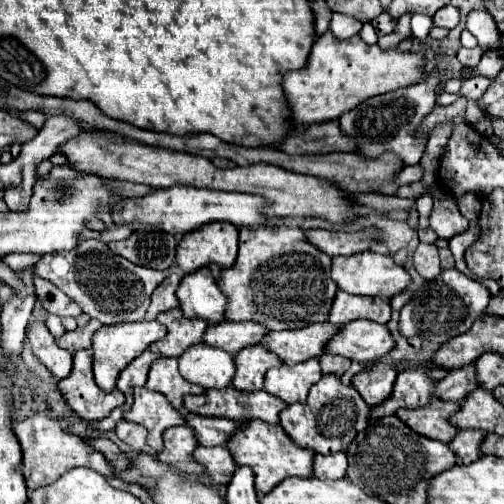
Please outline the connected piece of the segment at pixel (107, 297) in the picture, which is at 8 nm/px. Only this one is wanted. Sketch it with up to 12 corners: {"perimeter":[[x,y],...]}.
{"perimeter":[[100,240],[44,254],[36,276],[110,326],[144,320],[170,270]]}

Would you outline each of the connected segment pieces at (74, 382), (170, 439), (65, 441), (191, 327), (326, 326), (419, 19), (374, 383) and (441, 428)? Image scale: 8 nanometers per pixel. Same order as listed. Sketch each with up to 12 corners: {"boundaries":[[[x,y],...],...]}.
{"boundaries":[[[92,350],[74,354],[58,390],[84,420],[102,420],[124,404],[120,390],[94,382]],[[190,426],[164,432],[158,460],[174,464],[182,474],[202,474],[194,460],[198,446]],[[46,414],[14,424],[30,490],[104,456]],[[180,308],[156,320],[168,336],[150,348],[174,358],[200,344],[208,322],[184,318]],[[318,322],[268,332],[262,346],[294,366],[322,356],[340,328]],[[412,16],[412,38],[426,40],[432,18]],[[374,364],[352,384],[378,406],[392,394],[396,368]],[[434,398],[424,408],[398,410],[414,432],[450,442],[458,402]]]}

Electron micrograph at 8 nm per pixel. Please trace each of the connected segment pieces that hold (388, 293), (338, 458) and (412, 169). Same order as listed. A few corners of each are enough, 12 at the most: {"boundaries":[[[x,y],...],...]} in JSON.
{"boundaries":[[[376,252],[332,258],[340,290],[394,298],[410,274]],[[344,452],[314,456],[314,478],[338,480],[346,476]],[[404,166],[396,174],[396,184],[418,182],[422,178],[422,168]]]}

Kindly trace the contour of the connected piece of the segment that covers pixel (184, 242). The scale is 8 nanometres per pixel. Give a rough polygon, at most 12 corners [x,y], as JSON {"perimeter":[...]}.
{"perimeter":[[212,222],[176,246],[184,274],[208,264],[230,268],[238,228]]}

